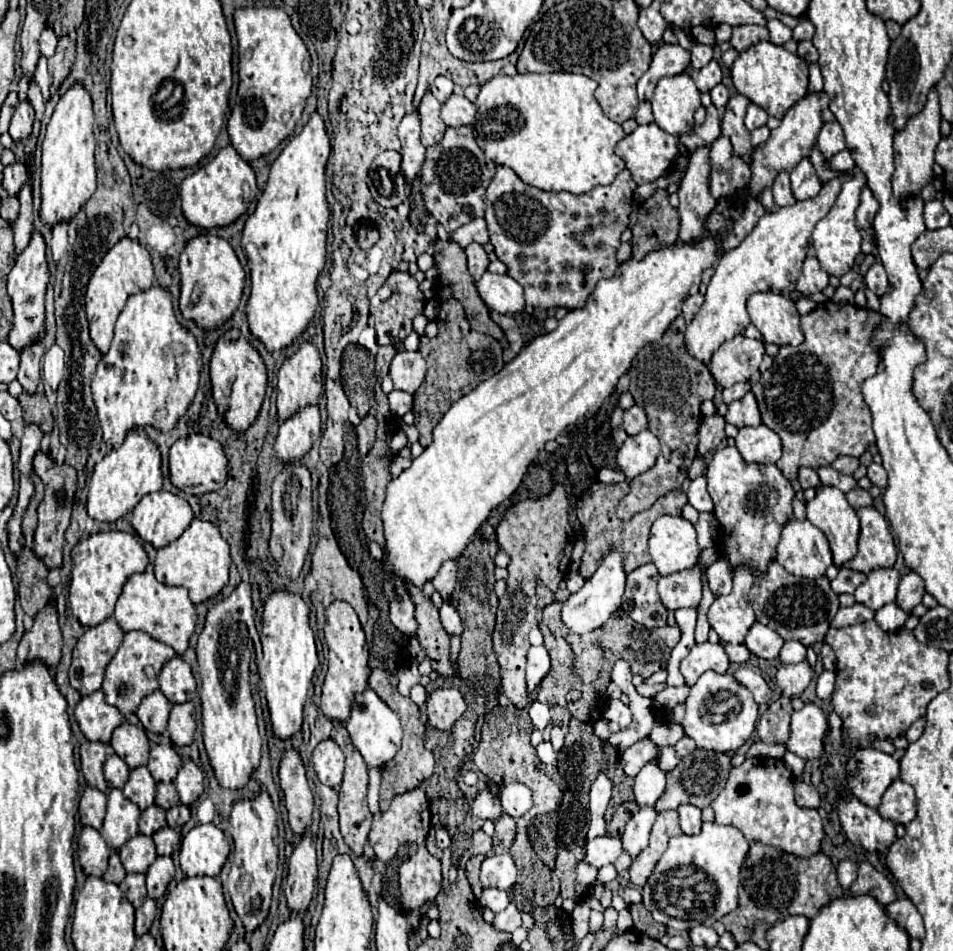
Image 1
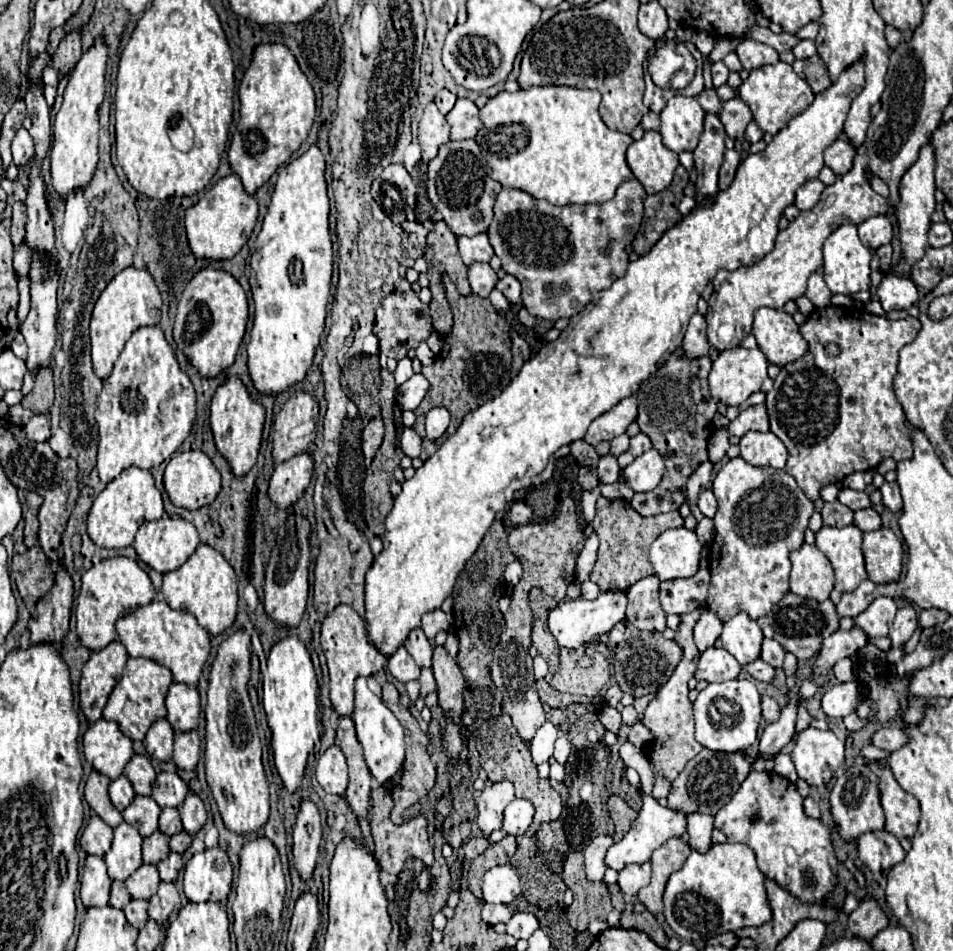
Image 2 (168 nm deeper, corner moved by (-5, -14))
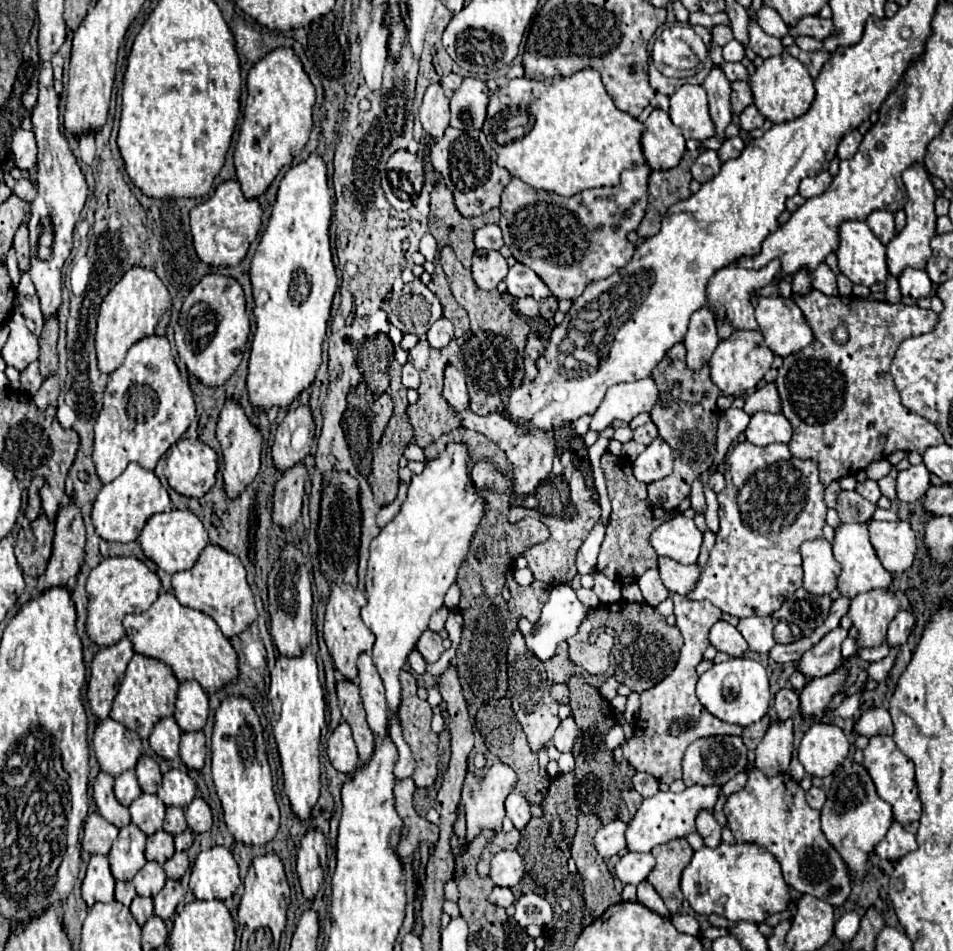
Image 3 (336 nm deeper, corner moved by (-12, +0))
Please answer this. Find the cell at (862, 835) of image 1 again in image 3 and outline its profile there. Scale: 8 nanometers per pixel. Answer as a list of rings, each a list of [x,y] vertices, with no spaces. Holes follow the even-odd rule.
[[[892,822],[886,837],[876,846],[875,854],[882,860],[898,861],[908,852],[916,850],[916,836],[902,824]]]

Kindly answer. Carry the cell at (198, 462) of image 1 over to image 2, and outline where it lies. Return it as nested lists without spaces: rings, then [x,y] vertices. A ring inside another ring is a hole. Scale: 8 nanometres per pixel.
[[[201,450],[175,454],[165,468],[163,482],[165,482],[165,490],[171,498],[171,502],[175,506],[183,506],[187,510],[197,510],[197,508],[211,504],[217,498],[217,494],[221,492],[221,474],[217,472],[217,468],[209,460],[209,456],[205,456]]]

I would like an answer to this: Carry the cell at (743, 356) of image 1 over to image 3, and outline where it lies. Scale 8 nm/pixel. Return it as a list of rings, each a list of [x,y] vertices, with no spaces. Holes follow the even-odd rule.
[[[736,330],[730,338],[722,340],[710,358],[710,378],[724,396],[742,396],[756,388],[764,374],[772,366],[772,350],[764,344],[764,336],[758,330]]]

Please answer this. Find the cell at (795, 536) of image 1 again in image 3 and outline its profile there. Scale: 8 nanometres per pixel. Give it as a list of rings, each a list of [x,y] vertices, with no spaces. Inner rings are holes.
[[[808,540],[800,546],[804,564],[804,590],[808,594],[830,594],[836,588],[840,576],[840,564],[832,556],[832,546],[828,540]]]

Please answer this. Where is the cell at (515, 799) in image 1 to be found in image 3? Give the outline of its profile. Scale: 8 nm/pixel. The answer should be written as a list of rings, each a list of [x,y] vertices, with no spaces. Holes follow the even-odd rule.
[[[510,792],[506,798],[506,816],[512,820],[516,830],[522,830],[530,820],[530,804],[522,794]]]

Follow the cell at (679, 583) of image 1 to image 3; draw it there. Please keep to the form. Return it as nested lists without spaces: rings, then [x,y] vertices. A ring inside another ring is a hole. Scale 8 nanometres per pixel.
[[[658,556],[658,572],[660,572],[662,584],[670,592],[676,592],[676,594],[684,596],[684,594],[688,594],[696,586],[702,568],[698,564],[684,566],[684,564],[674,562],[672,558]]]

